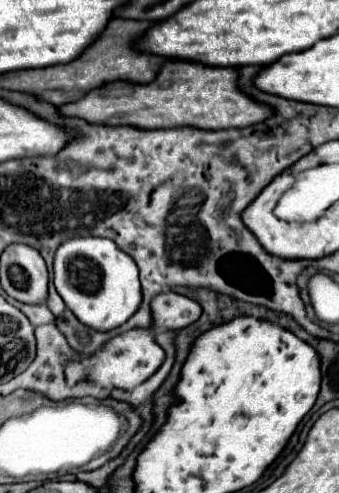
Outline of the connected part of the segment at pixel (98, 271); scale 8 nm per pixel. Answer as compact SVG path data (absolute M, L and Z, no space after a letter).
M70 238L54 256L54 286L74 316L96 330L112 330L124 324L140 306L140 278L136 262L108 238Z

